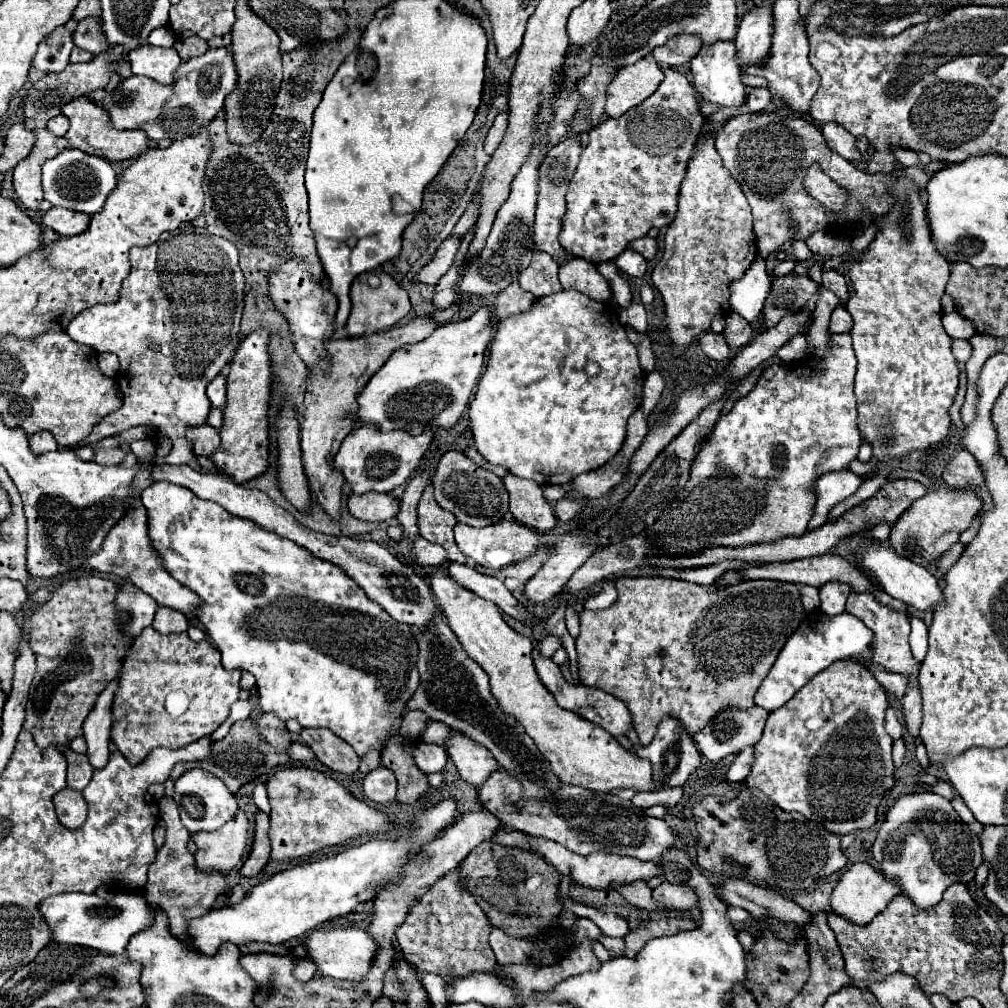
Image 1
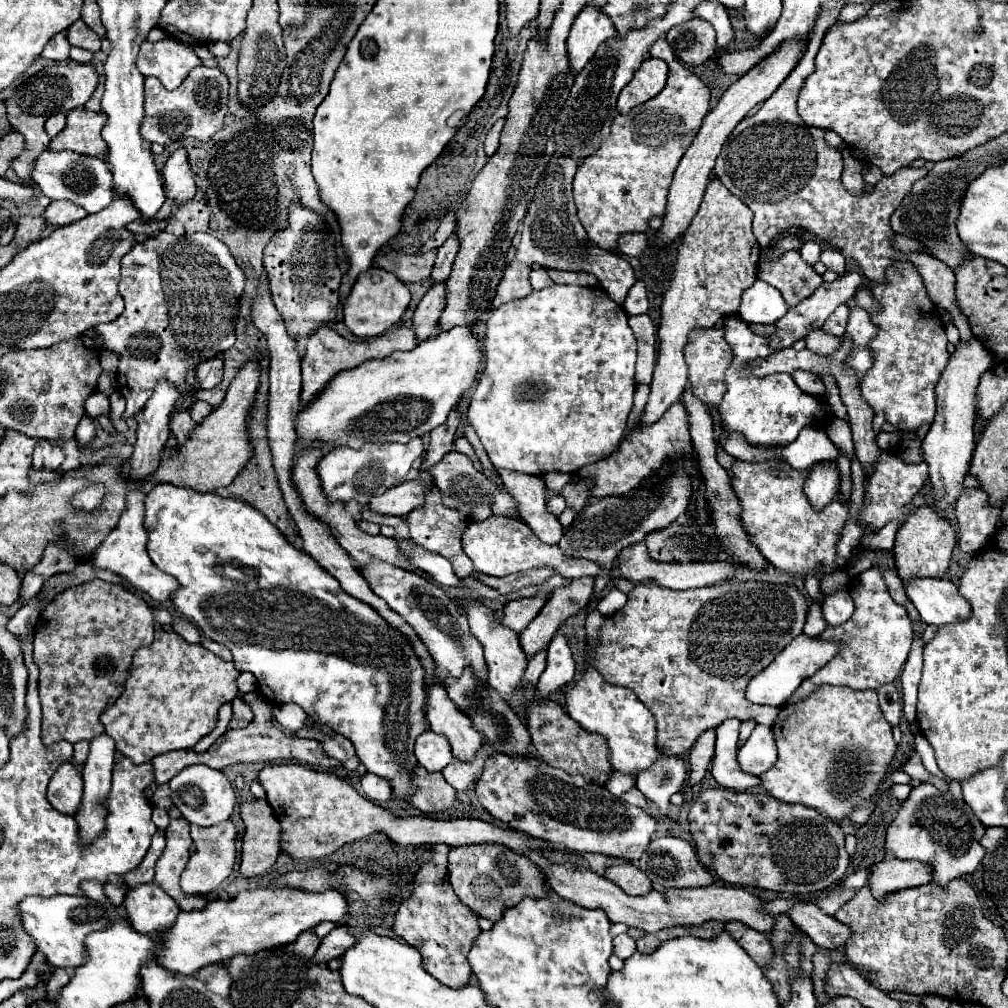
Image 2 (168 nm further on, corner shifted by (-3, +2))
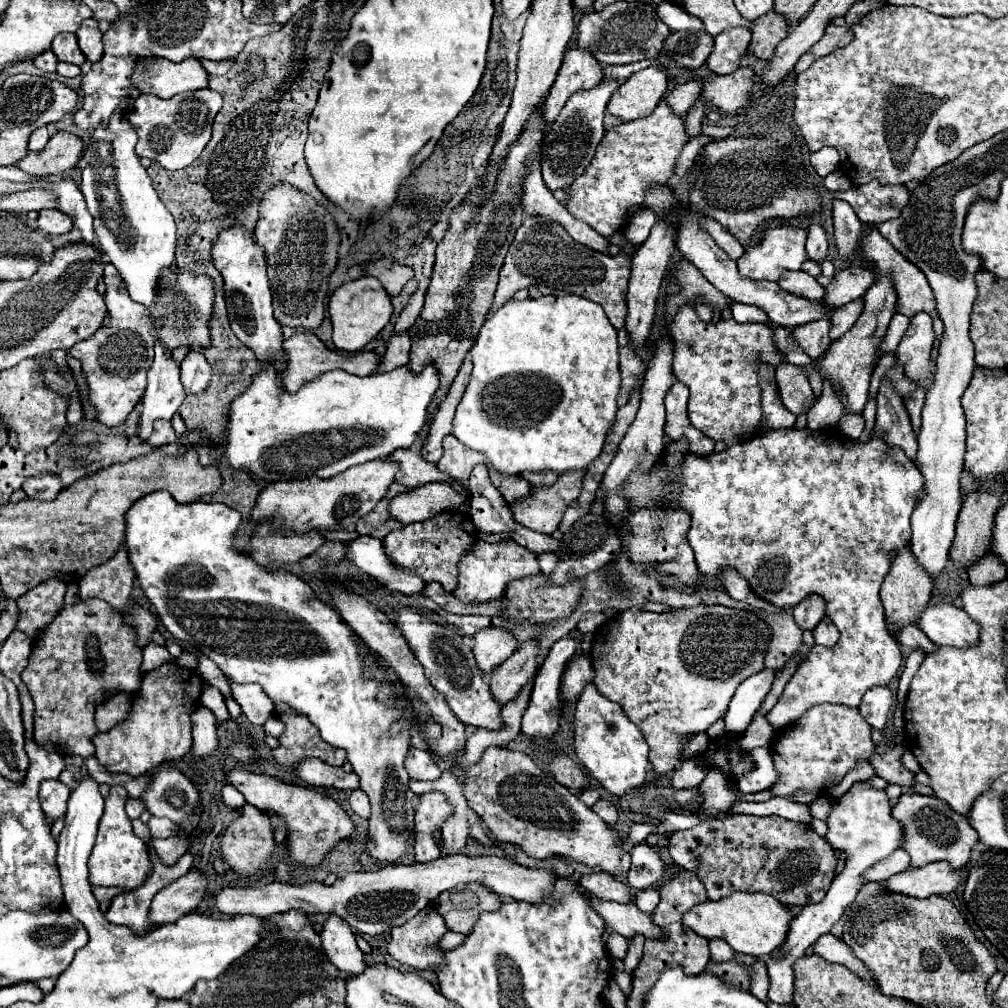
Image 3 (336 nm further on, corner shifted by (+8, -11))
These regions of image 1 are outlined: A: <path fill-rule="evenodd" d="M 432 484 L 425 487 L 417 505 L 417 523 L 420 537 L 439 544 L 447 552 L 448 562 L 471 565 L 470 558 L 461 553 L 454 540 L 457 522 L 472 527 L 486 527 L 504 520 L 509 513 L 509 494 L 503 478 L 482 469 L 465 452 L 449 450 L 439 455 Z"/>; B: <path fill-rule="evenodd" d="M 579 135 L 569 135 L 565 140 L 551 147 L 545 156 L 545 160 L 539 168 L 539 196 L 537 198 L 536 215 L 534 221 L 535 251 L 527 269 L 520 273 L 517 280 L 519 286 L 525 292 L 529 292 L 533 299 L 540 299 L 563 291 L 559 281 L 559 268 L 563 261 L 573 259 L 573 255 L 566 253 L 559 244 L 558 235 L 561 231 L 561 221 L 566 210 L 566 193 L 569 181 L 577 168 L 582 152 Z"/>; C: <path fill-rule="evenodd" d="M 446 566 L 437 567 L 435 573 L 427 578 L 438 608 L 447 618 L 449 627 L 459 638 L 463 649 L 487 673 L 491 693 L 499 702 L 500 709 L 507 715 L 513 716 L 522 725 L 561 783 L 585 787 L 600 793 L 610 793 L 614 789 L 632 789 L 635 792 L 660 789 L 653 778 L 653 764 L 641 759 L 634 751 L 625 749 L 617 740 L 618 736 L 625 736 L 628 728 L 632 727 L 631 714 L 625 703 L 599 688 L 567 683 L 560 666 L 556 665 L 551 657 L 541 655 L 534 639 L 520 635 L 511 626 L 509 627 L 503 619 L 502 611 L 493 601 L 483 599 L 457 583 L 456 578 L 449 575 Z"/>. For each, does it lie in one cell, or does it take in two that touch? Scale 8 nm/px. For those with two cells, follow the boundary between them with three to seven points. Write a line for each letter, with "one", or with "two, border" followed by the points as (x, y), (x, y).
A: two, border (432, 484), (434, 500), (442, 508), (448, 510), (457, 521)
B: two, border (536, 248), (545, 250), (560, 263)
C: two, border (535, 643), (531, 657), (536, 675), (554, 699), (564, 708), (605, 728), (616, 738)

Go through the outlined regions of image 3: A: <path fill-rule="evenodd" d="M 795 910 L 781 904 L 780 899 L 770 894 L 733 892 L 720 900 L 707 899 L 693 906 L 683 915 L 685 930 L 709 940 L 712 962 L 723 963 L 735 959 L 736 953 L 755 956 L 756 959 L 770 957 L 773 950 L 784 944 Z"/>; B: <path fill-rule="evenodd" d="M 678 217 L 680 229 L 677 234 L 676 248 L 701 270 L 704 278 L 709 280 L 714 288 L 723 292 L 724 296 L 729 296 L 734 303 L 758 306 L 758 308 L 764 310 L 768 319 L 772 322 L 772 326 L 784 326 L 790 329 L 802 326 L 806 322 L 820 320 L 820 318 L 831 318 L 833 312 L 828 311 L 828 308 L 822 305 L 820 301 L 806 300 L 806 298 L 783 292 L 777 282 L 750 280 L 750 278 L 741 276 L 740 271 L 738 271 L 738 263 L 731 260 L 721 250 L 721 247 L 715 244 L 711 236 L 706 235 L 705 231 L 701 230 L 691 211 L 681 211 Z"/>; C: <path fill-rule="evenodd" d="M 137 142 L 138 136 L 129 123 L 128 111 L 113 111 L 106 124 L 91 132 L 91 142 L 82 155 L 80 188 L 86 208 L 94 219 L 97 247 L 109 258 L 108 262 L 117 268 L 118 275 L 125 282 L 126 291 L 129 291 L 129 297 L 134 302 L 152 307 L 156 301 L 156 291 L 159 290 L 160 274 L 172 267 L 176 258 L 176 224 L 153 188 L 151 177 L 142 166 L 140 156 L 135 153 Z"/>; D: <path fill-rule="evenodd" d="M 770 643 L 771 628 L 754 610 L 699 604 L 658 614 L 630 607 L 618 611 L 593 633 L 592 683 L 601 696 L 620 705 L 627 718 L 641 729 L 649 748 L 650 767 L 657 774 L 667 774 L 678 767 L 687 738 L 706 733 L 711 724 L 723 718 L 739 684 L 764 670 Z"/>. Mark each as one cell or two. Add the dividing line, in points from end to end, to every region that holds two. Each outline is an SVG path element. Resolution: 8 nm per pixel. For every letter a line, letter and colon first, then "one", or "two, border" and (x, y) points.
A: two, border (709, 940), (713, 937), (723, 938), (735, 953)
B: one
C: one
D: one

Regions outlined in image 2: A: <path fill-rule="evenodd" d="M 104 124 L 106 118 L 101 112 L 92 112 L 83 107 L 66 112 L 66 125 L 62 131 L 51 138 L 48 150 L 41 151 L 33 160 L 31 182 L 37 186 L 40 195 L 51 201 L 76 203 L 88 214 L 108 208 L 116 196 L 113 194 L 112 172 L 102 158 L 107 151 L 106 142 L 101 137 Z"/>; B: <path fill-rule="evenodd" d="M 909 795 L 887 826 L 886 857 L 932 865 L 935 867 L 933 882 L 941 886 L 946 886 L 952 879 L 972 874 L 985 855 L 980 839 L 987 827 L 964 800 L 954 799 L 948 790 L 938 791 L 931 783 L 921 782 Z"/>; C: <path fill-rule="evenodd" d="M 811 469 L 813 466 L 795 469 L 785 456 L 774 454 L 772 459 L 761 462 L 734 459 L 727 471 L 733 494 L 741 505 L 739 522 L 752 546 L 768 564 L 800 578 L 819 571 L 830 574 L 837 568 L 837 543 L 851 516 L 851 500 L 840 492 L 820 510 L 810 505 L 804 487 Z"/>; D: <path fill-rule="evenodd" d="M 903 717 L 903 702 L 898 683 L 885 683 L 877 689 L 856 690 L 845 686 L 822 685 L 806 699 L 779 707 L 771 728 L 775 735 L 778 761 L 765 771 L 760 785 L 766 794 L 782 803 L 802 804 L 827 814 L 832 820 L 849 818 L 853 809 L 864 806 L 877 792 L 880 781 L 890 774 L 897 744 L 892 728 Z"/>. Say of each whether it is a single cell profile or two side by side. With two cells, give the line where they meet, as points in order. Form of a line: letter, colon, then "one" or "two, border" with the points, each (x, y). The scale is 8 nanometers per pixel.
A: two, border (48, 150), (71, 150), (82, 155), (99, 155), (101, 157)
B: one
C: one
D: two, border (875, 690), (876, 702), (883, 716), (892, 726)

